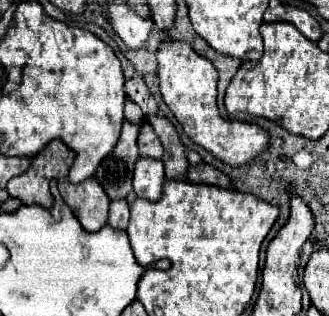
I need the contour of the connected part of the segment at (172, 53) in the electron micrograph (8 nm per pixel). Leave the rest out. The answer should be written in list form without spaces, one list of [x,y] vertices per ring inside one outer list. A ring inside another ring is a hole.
[[[162,43],[158,51],[158,79],[160,79],[160,91],[182,125],[184,133],[198,145],[202,145],[206,151],[216,155],[222,163],[230,167],[246,167],[252,165],[254,159],[258,159],[264,151],[268,151],[270,135],[258,125],[240,123],[240,121],[228,121],[222,119],[218,107],[216,107],[216,83],[218,73],[214,65],[200,57],[188,43]]]

